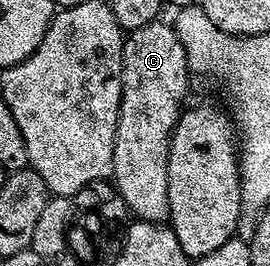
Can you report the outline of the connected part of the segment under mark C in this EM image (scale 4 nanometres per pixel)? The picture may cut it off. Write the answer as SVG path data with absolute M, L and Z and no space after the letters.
M158 20L151 24L143 24L143 28L132 31L124 39L124 62L122 64L122 100L119 104L118 122L115 128L114 140L114 164L111 175L111 182L114 182L115 193L125 202L125 209L134 219L142 222L159 222L162 224L169 221L169 201L167 200L167 160L169 159L169 145L173 139L173 129L177 126L177 120L181 116L185 93L189 90L189 78L191 71L187 64L187 52L183 52L183 44L179 44L179 36L173 31L172 25L168 21Z

